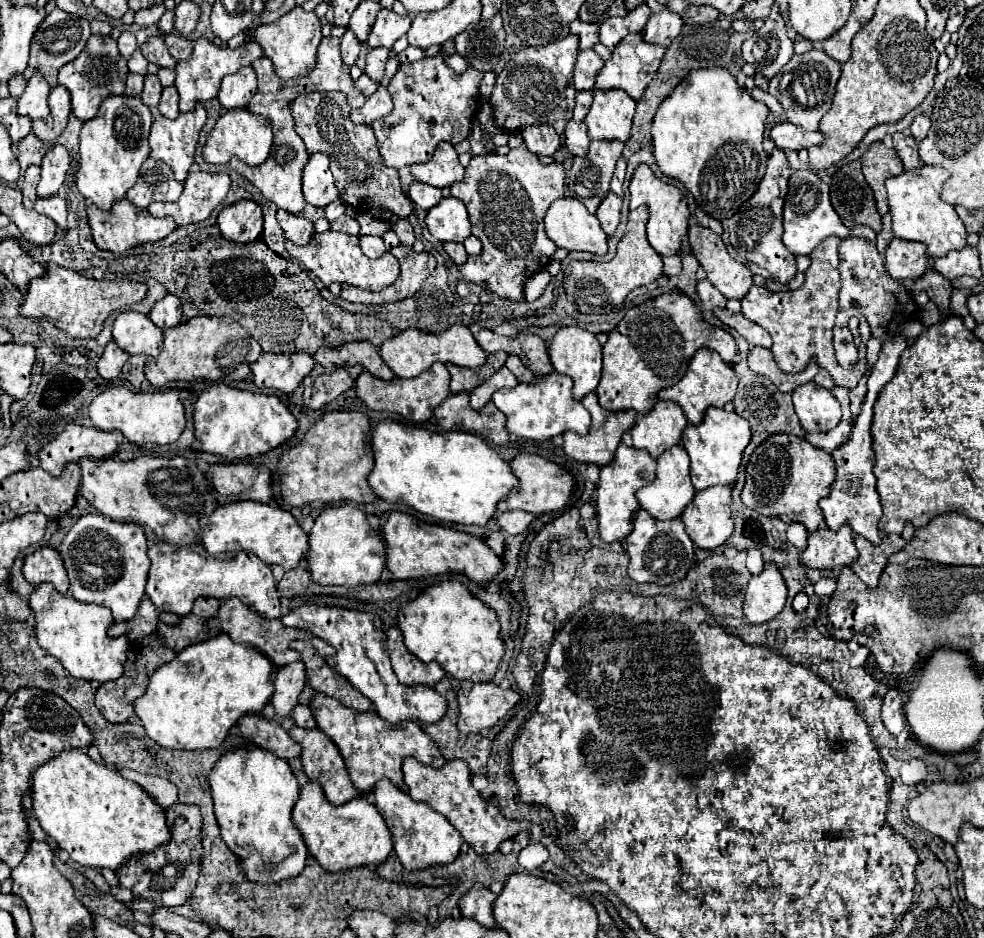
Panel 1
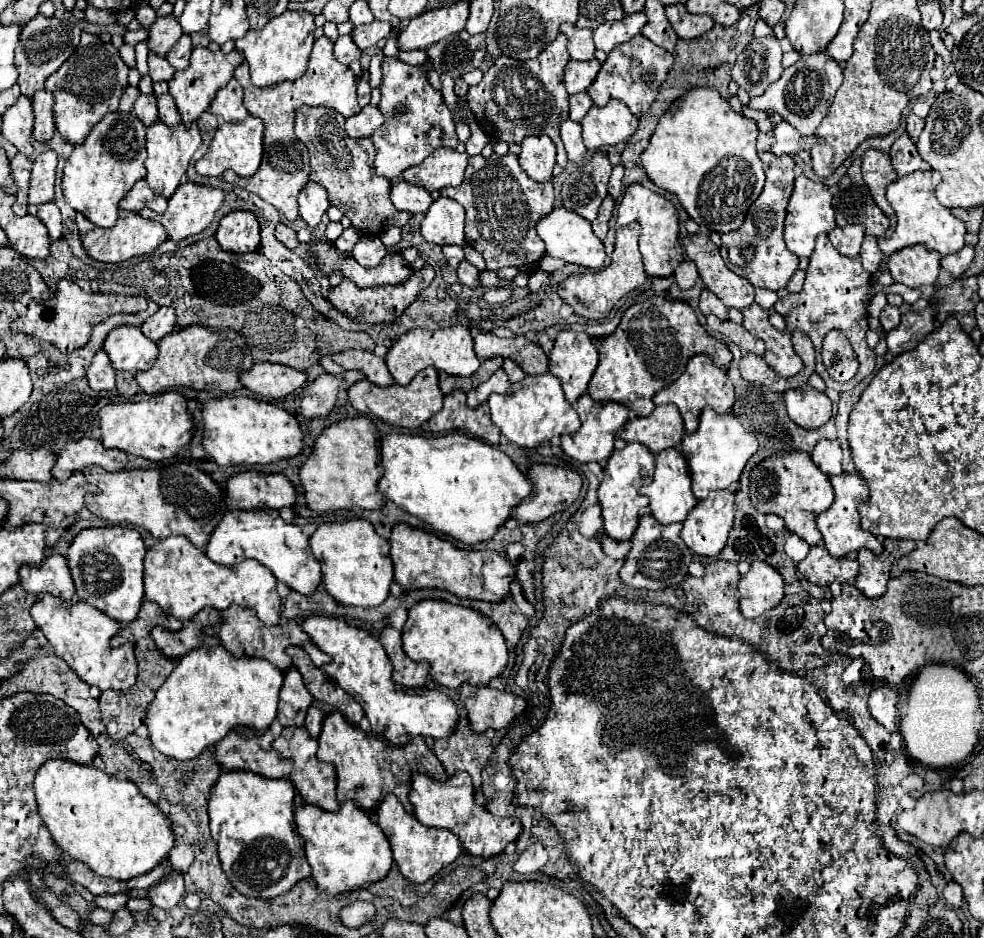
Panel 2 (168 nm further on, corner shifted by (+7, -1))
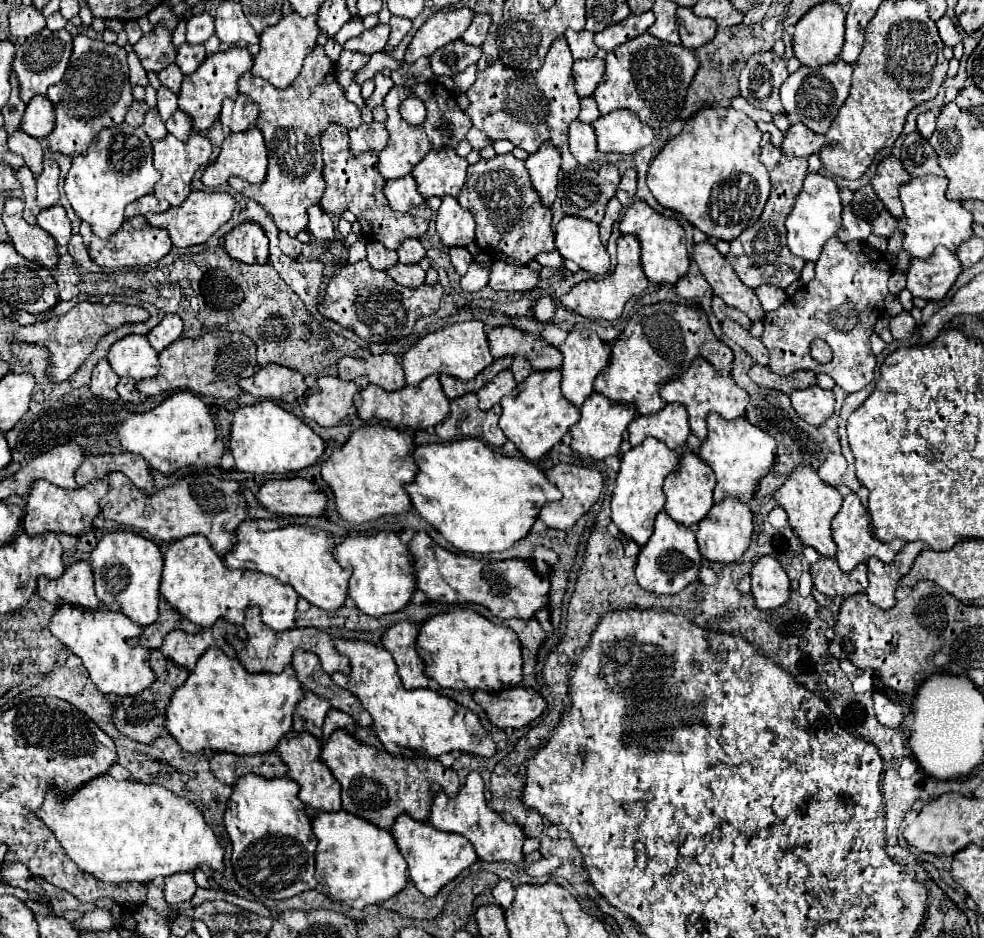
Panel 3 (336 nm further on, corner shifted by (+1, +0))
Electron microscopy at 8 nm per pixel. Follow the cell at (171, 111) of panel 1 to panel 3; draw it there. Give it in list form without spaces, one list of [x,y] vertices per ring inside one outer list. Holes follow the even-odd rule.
[[[177,109],[169,119],[167,119],[167,131],[171,135],[175,135],[179,141],[187,141],[187,137],[191,135],[193,131],[193,125],[191,125],[191,117],[187,117],[187,113],[183,113],[181,109]]]

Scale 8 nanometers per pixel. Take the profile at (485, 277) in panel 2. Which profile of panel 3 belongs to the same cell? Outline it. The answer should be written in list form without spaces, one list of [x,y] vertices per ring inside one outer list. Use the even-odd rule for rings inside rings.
[[[443,197],[435,221],[437,235],[447,247],[467,247],[475,241],[475,219],[455,197]]]

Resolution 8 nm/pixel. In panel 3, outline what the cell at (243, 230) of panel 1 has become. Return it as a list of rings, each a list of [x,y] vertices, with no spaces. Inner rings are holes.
[[[245,221],[225,235],[227,253],[243,263],[267,263],[267,235],[255,221]]]

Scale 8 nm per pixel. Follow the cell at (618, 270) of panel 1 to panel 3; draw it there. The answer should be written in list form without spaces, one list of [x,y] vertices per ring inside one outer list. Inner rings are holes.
[[[621,235],[619,237],[619,261],[617,261],[615,271],[611,275],[607,275],[607,279],[593,279],[593,281],[577,283],[567,295],[561,297],[561,303],[567,309],[577,311],[583,317],[615,321],[617,317],[621,317],[625,303],[633,295],[639,295],[641,291],[645,291],[647,285],[649,285],[649,281],[647,281],[643,267],[641,267],[641,243],[639,243],[639,239],[635,239],[633,235]]]

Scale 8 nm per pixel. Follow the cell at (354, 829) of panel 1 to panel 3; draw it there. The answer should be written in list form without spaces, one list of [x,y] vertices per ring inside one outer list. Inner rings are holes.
[[[347,811],[317,813],[311,825],[319,839],[315,853],[315,879],[327,897],[347,907],[363,909],[365,905],[393,897],[407,883],[407,863],[389,831],[383,831]]]

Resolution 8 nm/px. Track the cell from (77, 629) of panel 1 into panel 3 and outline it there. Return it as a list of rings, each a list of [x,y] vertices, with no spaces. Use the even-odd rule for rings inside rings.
[[[59,605],[49,621],[49,631],[65,647],[69,647],[71,653],[81,657],[91,681],[101,693],[135,695],[155,681],[153,671],[149,667],[149,649],[129,647],[125,641],[127,637],[139,635],[141,627],[137,627],[129,617],[123,617],[123,613],[105,609],[87,611],[75,605]]]

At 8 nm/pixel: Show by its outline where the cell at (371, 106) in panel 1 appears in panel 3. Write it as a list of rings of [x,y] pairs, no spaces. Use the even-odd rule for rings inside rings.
[[[373,121],[369,125],[359,125],[357,129],[349,131],[349,141],[351,141],[351,149],[353,153],[363,153],[363,151],[381,151],[387,145],[389,133],[385,129],[383,123]]]

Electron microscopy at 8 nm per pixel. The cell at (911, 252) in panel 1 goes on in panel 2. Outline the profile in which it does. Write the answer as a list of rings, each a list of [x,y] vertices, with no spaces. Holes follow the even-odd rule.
[[[909,246],[891,254],[887,266],[895,282],[909,288],[921,288],[927,284],[935,284],[941,270],[939,262],[941,254],[923,246]]]

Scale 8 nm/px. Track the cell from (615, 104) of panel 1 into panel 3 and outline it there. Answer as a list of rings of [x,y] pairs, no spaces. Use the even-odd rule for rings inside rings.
[[[627,109],[601,115],[593,121],[593,129],[597,135],[597,149],[601,153],[635,153],[655,137],[655,131]]]

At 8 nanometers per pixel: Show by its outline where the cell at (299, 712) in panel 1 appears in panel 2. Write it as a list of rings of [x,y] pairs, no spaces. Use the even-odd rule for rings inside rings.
[[[311,706],[311,708],[307,710],[305,728],[307,728],[307,732],[309,732],[313,738],[319,736],[319,732],[321,732],[321,724],[323,724],[323,718],[325,718],[325,716],[327,716],[327,712],[323,712],[323,710],[315,708],[315,706]]]

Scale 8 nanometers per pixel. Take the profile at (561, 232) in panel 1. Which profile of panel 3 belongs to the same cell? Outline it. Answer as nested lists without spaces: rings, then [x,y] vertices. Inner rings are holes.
[[[565,215],[555,229],[555,245],[563,259],[575,261],[589,273],[605,275],[609,271],[609,253],[599,239],[599,225],[593,221]]]

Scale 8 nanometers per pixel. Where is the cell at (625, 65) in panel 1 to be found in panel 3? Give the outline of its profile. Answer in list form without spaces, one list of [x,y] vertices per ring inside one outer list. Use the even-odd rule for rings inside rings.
[[[643,33],[625,45],[609,51],[605,57],[607,69],[603,81],[597,85],[593,97],[603,115],[615,109],[629,109],[649,125],[651,129],[669,127],[679,119],[679,109],[683,105],[683,93],[695,75],[699,61],[691,49],[683,49],[657,37]]]

